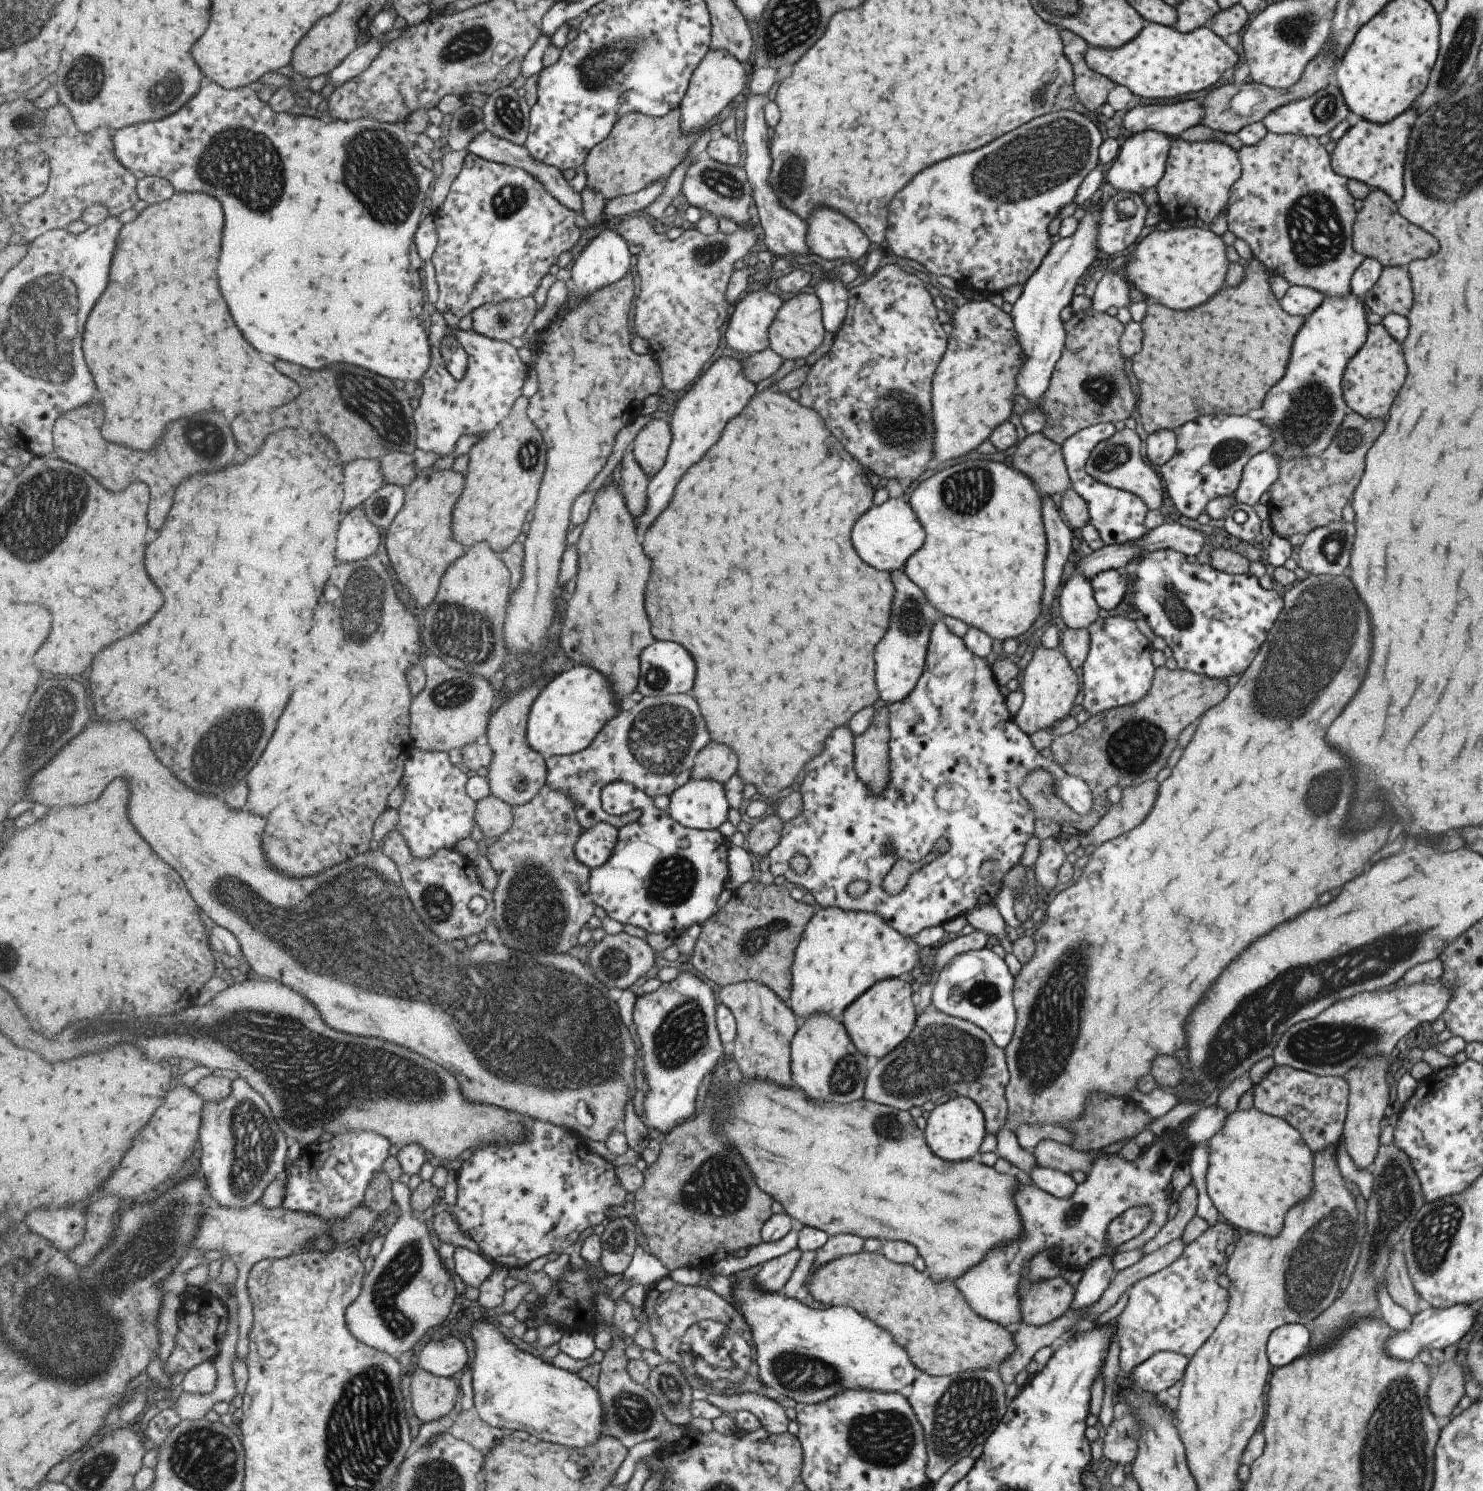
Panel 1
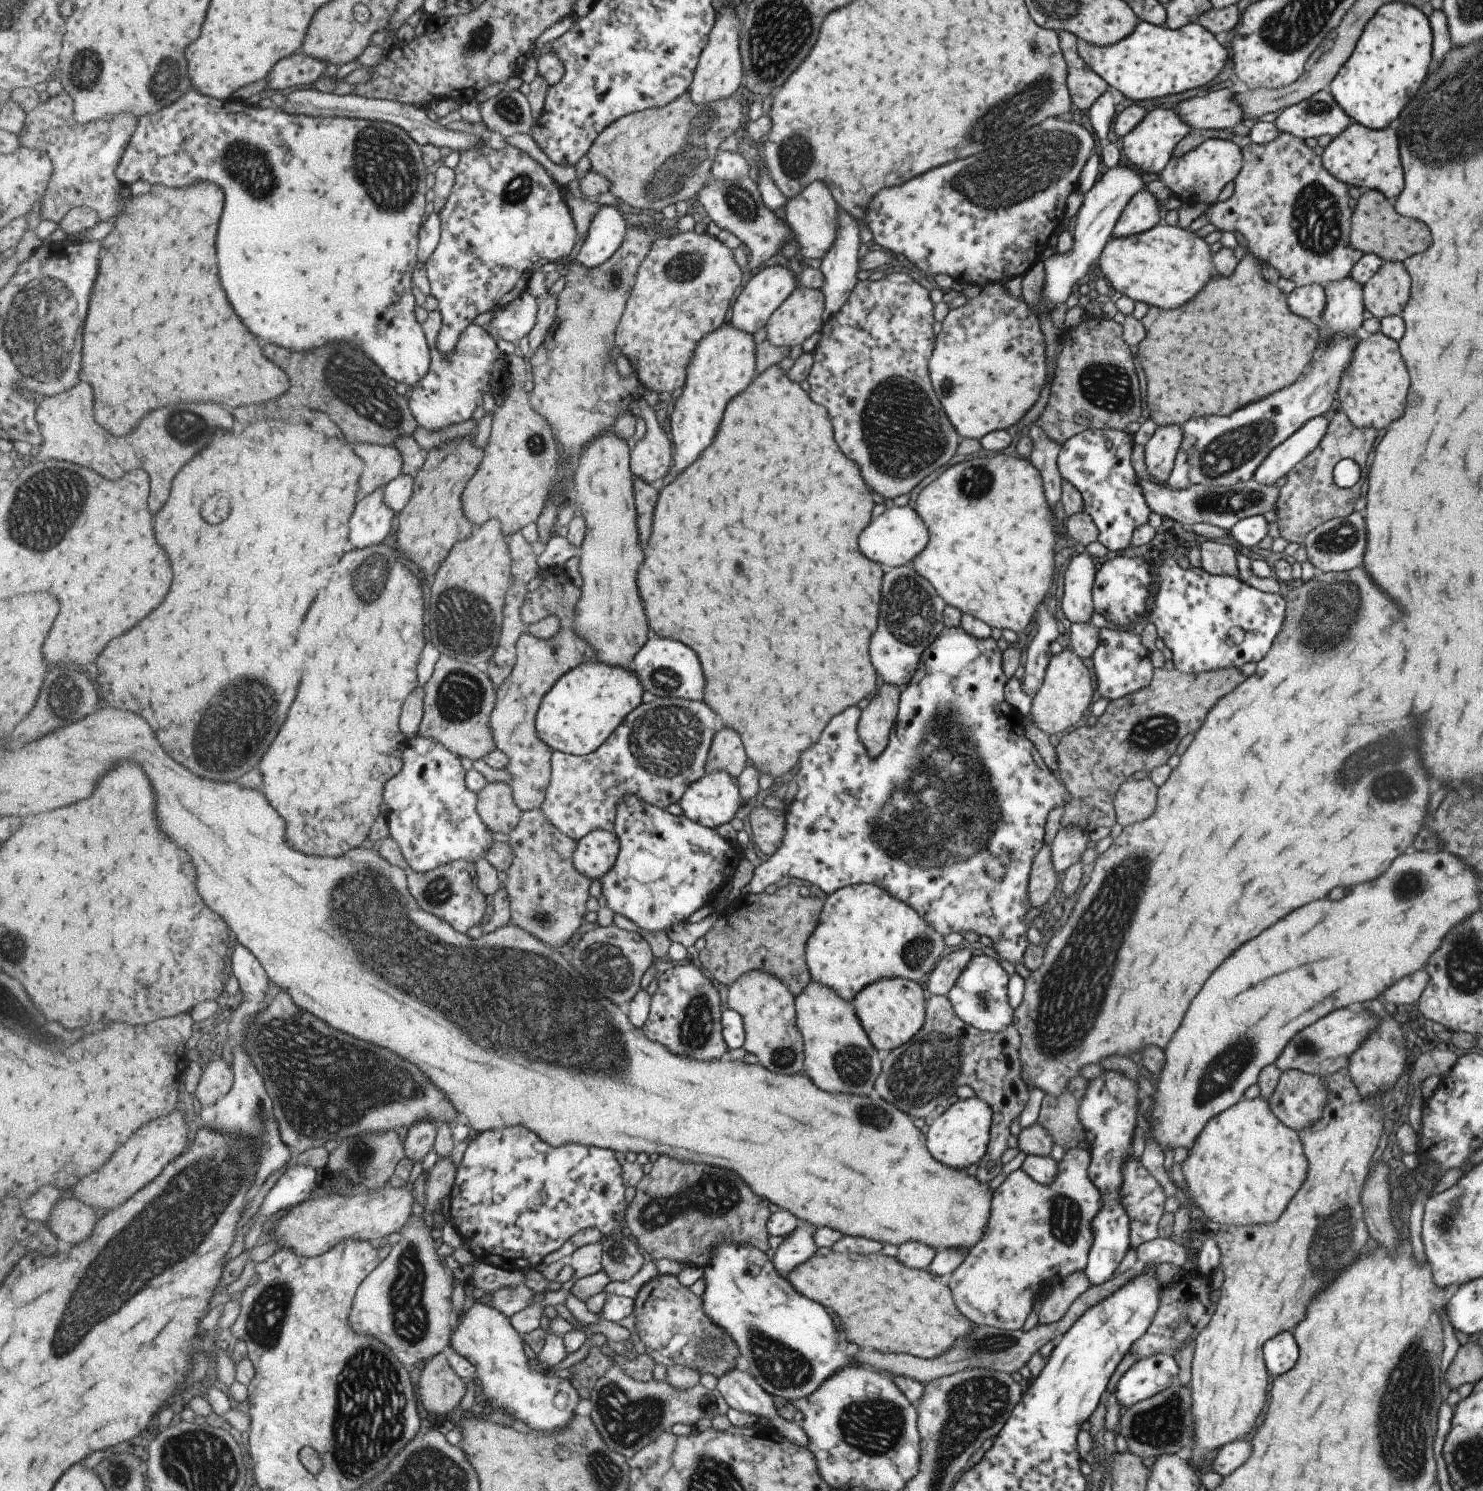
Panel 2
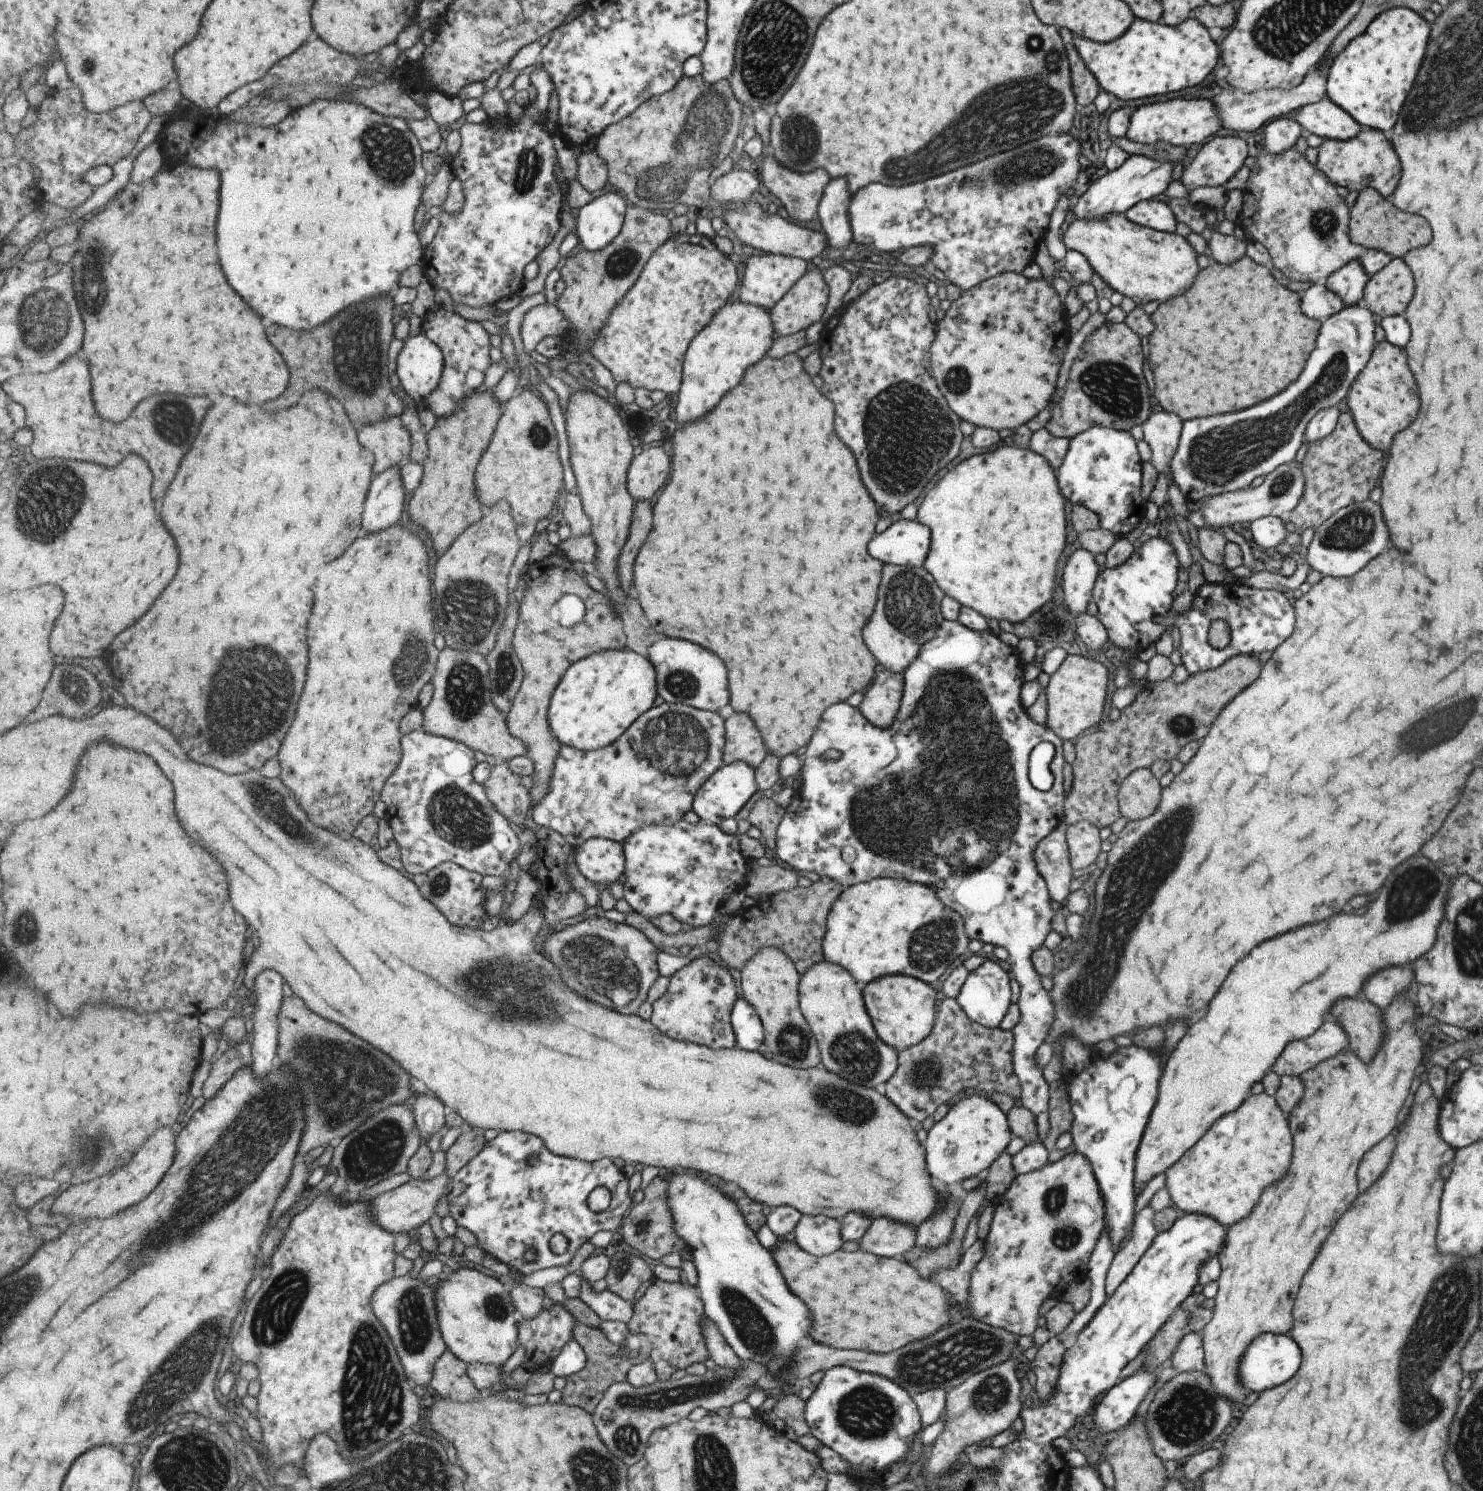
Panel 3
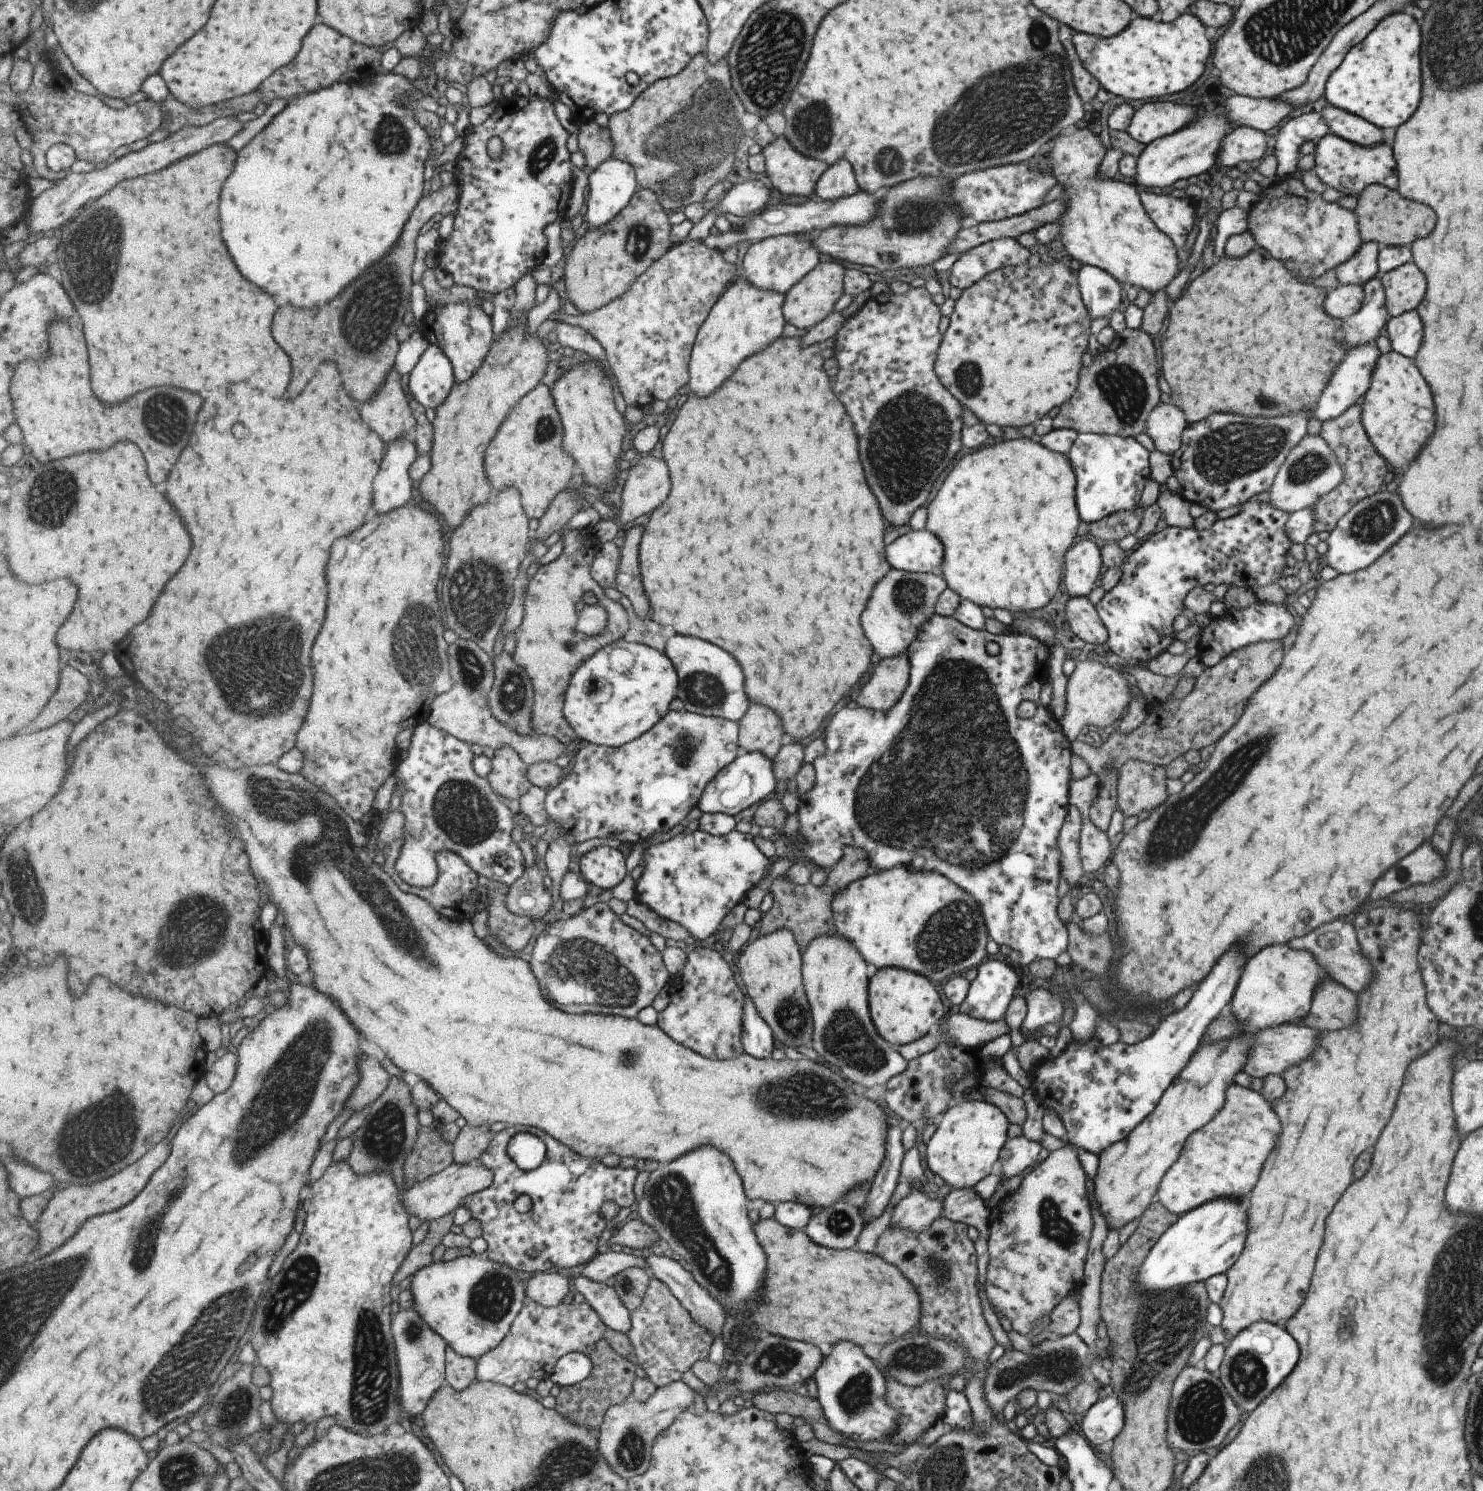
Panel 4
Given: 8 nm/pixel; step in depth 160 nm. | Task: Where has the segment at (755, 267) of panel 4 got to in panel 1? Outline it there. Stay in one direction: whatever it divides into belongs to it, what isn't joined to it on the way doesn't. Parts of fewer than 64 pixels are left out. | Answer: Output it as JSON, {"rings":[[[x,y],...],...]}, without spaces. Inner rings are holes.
{"rings":[[[762,282],[762,287],[750,291],[736,303],[736,309],[729,321],[729,328],[726,329],[725,340],[727,347],[743,352],[743,354],[755,355],[756,352],[768,347],[767,329],[775,318],[775,312],[781,306],[781,298],[777,294],[771,294],[765,290],[767,283]]]}

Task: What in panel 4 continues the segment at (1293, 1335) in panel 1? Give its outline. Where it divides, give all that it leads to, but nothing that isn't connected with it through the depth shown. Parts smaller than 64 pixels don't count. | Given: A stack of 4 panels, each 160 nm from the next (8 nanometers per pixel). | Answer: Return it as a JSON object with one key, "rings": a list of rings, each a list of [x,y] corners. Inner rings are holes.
{"rings":[[[1256,1322],[1237,1332],[1237,1336],[1225,1343],[1224,1350],[1218,1378],[1242,1412],[1251,1412],[1253,1408],[1257,1408],[1257,1404],[1263,1402],[1263,1398],[1267,1398],[1269,1392],[1285,1380],[1299,1356],[1295,1340],[1285,1330],[1269,1322]]]}

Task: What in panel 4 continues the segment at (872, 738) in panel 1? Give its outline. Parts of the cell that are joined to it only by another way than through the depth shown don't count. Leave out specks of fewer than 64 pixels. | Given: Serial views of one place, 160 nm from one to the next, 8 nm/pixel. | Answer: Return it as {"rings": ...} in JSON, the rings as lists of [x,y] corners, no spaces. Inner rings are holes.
{"rings":[[[905,653],[895,658],[881,658],[857,692],[857,706],[879,712],[889,710],[901,698],[908,675],[909,664]]]}

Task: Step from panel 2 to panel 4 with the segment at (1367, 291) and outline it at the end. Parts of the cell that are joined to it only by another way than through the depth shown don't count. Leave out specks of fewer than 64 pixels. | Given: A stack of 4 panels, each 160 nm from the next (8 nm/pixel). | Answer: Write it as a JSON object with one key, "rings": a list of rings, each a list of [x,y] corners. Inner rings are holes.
{"rings":[[[1403,264],[1379,278],[1383,288],[1384,308],[1391,318],[1417,308],[1425,292],[1425,278],[1415,268],[1415,264]]]}

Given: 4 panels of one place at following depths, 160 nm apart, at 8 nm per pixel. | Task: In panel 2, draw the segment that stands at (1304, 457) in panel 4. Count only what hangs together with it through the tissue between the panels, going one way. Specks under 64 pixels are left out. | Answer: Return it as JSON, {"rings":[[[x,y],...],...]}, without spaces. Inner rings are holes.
{"rings":[[[1254,478],[1226,487],[1191,485],[1184,489],[1174,489],[1166,484],[1158,485],[1150,481],[1138,480],[1142,497],[1151,512],[1156,512],[1161,517],[1168,516],[1182,525],[1203,522],[1203,524],[1223,528],[1227,532],[1237,521],[1245,517],[1262,515],[1267,510],[1273,510],[1279,490],[1273,485],[1260,485]]]}

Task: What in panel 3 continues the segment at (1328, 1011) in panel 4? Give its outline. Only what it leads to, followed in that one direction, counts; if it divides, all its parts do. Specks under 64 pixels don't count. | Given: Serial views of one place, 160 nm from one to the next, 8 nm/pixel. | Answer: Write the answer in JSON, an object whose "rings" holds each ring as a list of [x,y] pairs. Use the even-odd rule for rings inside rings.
{"rings":[[[1341,998],[1329,1012],[1343,1028],[1349,1048],[1357,1054],[1357,1058],[1369,1060],[1381,1042],[1381,1012],[1359,998]]]}

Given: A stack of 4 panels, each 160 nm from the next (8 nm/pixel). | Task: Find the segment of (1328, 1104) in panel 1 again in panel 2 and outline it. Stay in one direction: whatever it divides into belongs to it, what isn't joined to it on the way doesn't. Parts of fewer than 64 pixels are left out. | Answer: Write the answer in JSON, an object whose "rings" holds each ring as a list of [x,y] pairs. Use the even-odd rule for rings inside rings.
{"rings":[[[1289,1069],[1281,1072],[1267,1102],[1281,1124],[1299,1130],[1318,1119],[1325,1097],[1326,1088],[1320,1077]]]}

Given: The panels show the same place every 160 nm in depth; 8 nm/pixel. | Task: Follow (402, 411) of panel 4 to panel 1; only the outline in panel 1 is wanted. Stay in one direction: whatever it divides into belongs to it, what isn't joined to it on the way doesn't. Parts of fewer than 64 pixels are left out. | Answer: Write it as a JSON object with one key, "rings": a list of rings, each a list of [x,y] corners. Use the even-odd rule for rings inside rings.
{"rings":[[[355,460],[349,464],[345,478],[345,512],[363,506],[364,502],[385,486],[380,460]]]}

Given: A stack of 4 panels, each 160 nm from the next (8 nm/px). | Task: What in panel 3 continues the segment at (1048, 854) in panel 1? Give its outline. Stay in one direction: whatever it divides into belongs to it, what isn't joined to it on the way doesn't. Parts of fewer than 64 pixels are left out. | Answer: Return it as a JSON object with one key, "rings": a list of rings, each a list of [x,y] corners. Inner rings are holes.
{"rings":[[[1077,822],[1065,828],[1067,858],[1071,870],[1083,869],[1099,856],[1101,840],[1099,829],[1089,822]]]}

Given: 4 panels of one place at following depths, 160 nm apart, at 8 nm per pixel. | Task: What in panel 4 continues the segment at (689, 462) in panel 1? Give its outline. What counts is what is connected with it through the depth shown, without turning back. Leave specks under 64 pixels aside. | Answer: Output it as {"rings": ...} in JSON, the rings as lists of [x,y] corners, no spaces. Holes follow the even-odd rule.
{"rings":[[[743,275],[737,278],[737,284],[733,284],[733,287],[729,288],[713,306],[713,311],[709,312],[708,320],[705,320],[697,336],[691,356],[688,398],[689,392],[695,396],[713,394],[737,370],[737,364],[745,356],[761,350],[773,338],[780,338],[786,324],[784,316],[781,316],[781,304],[784,304],[783,294],[759,290],[753,284],[749,284]]]}

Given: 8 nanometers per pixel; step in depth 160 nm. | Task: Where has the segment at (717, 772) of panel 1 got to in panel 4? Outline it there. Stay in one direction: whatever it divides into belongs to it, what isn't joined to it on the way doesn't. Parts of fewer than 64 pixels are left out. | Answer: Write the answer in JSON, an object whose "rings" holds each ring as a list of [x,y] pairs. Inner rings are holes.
{"rings":[[[753,704],[749,716],[741,716],[737,724],[740,725],[740,746],[745,753],[759,752],[772,760],[786,741],[779,716],[767,706]]]}

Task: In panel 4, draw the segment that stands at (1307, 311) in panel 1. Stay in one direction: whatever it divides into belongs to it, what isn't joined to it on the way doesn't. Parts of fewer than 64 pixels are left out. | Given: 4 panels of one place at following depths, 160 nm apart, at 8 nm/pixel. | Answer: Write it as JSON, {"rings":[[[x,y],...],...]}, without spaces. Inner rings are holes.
{"rings":[[[1340,285],[1327,292],[1323,300],[1323,310],[1327,316],[1343,321],[1359,312],[1362,301],[1362,286]]]}

